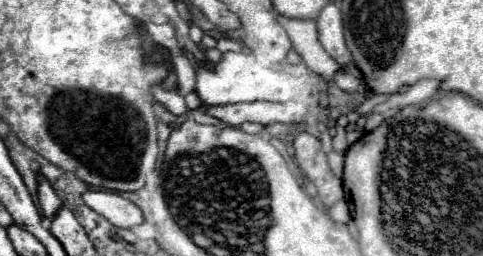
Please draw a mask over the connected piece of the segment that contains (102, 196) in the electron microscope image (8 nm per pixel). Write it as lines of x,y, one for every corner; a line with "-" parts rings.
86,191
84,203
102,217
106,217
116,227
132,229
144,223
140,207
136,207
130,199
120,197
114,191

